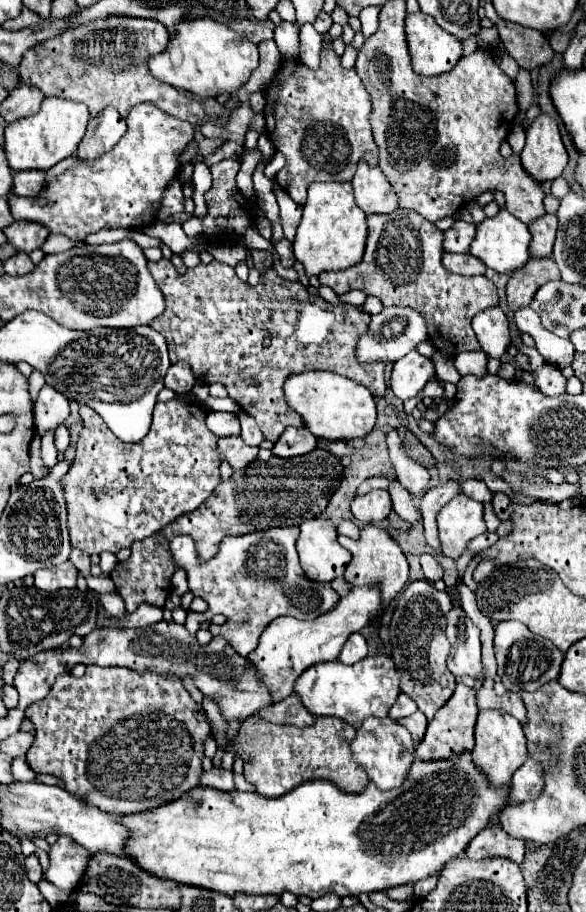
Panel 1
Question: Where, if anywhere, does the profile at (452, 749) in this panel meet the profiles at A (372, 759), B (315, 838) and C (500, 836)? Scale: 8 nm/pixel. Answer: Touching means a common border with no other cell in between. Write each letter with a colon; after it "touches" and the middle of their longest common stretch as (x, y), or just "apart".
A: touches (414, 751)
B: touches (442, 759)
C: apart

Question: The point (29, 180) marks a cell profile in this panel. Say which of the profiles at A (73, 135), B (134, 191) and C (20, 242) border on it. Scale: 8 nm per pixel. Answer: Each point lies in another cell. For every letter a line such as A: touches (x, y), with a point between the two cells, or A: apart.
A: touches (28, 170)
B: touches (32, 196)
C: apart

